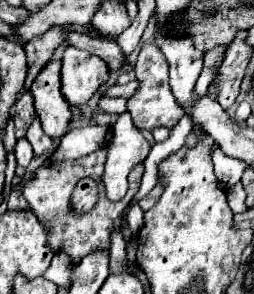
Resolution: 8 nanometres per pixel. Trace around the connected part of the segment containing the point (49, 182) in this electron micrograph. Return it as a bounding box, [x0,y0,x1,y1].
[22,149,144,263]

